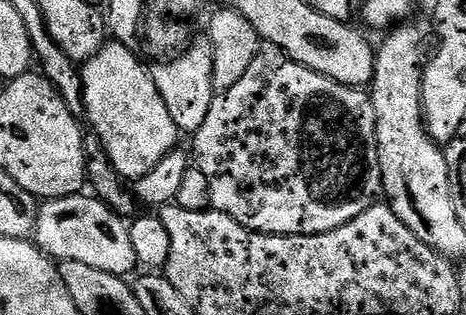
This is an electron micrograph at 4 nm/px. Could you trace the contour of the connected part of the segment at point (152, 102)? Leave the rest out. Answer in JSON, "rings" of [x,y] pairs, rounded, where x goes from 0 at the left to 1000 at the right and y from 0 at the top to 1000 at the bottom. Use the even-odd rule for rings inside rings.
{"rings":[[[234,127],[172,213],[180,371],[191,375],[200,410],[193,416],[217,448],[242,537],[268,571],[315,559],[350,495],[378,473],[384,441],[380,397],[330,267],[326,232],[311,225],[309,203],[285,168],[262,133]]]}

